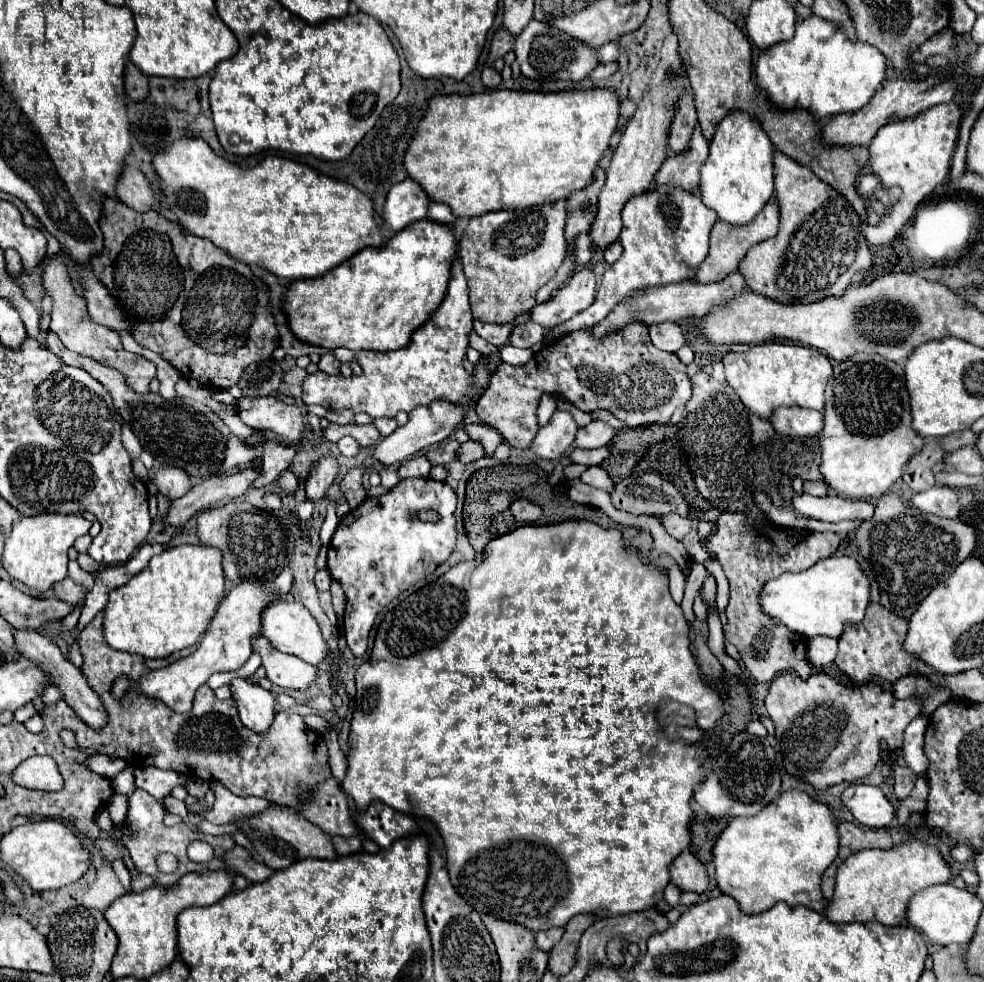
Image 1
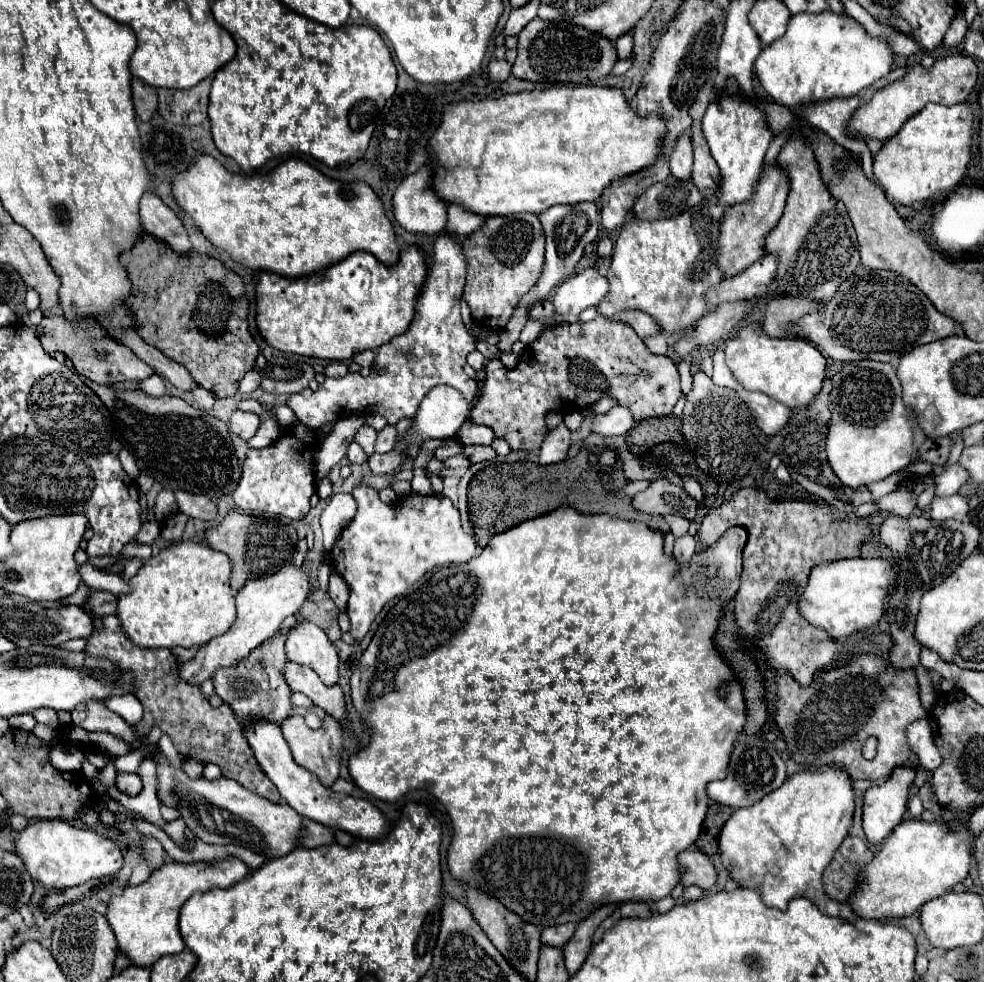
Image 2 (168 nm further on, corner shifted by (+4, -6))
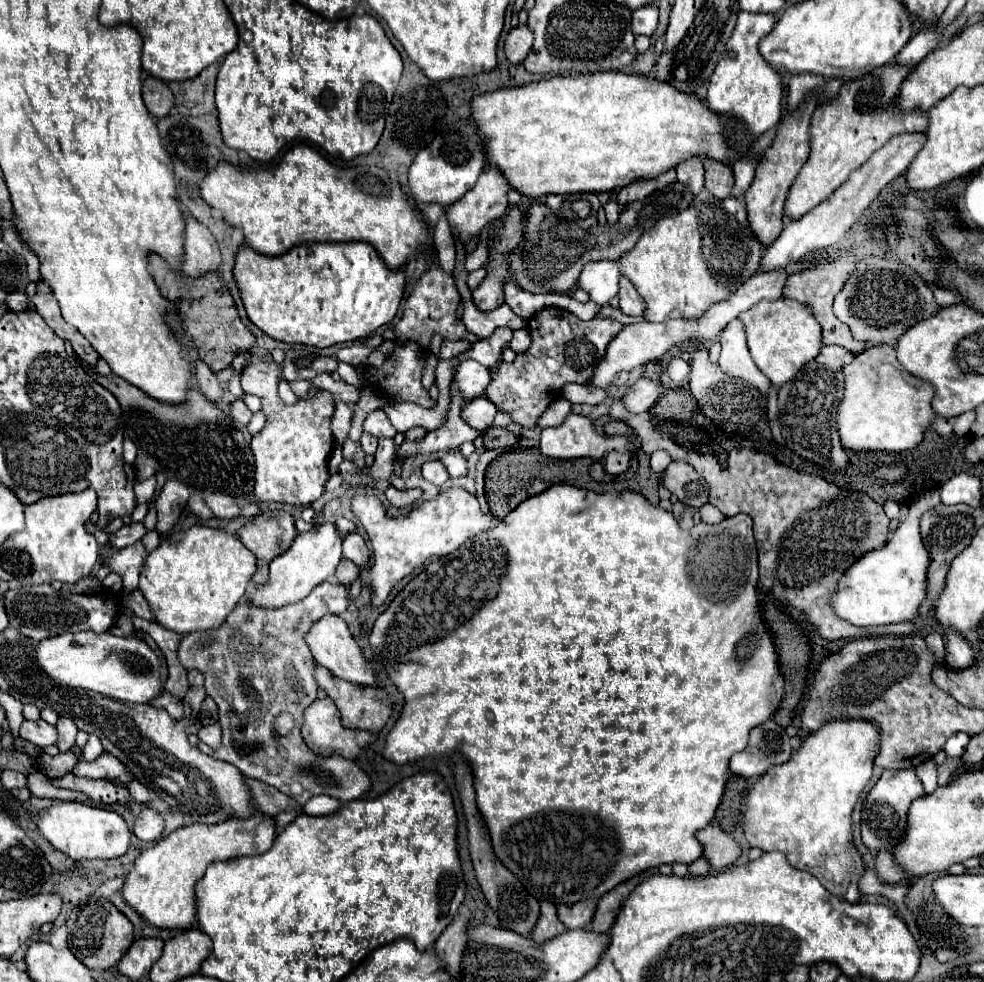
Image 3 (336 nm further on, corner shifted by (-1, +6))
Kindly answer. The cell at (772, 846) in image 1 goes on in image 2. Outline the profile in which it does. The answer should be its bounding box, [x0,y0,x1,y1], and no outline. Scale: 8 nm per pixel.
[718,764,858,922]

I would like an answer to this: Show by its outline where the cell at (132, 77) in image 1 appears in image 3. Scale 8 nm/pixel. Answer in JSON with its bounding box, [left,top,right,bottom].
[143,76,173,118]

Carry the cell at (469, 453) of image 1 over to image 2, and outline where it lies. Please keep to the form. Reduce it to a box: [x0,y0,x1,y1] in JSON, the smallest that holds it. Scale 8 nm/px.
[464,446,496,462]

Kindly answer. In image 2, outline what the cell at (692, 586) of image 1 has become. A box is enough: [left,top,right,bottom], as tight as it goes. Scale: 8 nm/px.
[674,534,696,562]

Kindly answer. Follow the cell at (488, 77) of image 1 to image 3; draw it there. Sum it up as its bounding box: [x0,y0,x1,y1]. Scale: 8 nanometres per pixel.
[505,26,533,64]

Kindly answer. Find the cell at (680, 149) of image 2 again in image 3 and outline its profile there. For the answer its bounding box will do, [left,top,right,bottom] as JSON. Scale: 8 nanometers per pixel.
[675,156,703,194]

